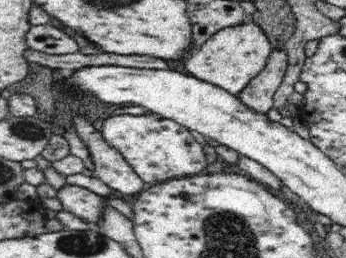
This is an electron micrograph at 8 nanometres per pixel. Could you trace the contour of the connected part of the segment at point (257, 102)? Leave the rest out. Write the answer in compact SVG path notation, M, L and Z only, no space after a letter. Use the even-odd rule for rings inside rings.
M284 47L272 49L264 69L240 91L239 100L256 113L268 113L273 107L273 97L287 68Z

